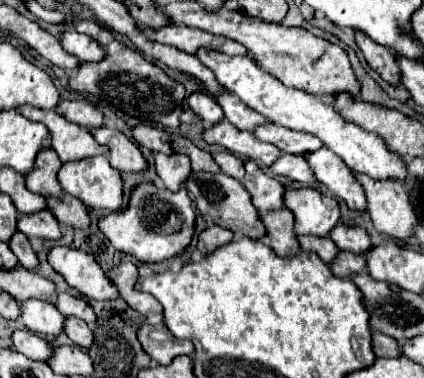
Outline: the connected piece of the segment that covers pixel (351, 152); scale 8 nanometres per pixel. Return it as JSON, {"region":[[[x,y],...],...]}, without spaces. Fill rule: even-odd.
{"region":[[[197,49],[195,57],[215,73],[215,79],[219,81],[221,87],[235,93],[245,105],[249,105],[257,113],[263,113],[263,117],[267,117],[271,123],[319,137],[325,147],[335,151],[351,169],[359,173],[367,173],[375,179],[391,179],[391,177],[405,179],[405,163],[401,161],[401,157],[389,151],[383,139],[377,137],[375,133],[363,131],[355,123],[349,123],[343,117],[339,117],[331,101],[327,101],[325,97],[311,95],[301,89],[285,87],[277,77],[257,67],[249,57],[231,57],[231,55],[209,51],[209,49]]]}

